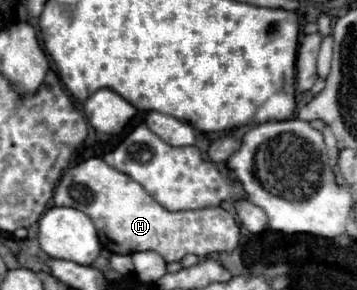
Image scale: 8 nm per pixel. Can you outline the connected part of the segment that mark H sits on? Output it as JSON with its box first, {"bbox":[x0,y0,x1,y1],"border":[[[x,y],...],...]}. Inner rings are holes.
{"bbox":[53,157,241,263],"border":[[[93,157],[75,167],[69,167],[53,195],[57,207],[73,207],[91,217],[101,245],[111,253],[155,251],[167,263],[181,261],[193,253],[207,257],[211,253],[231,253],[239,247],[241,227],[235,217],[223,207],[197,211],[165,211],[137,181],[109,167],[103,159]]]}

